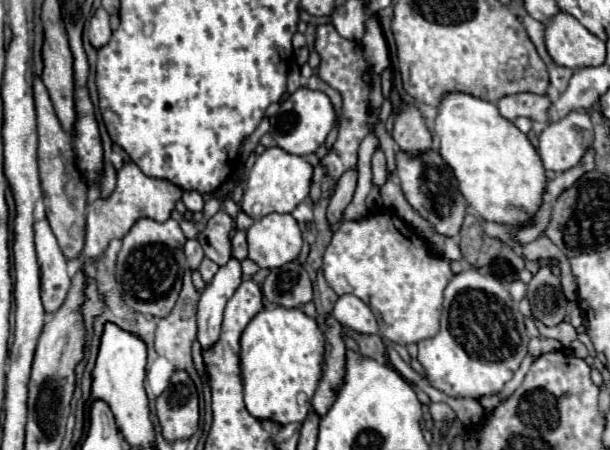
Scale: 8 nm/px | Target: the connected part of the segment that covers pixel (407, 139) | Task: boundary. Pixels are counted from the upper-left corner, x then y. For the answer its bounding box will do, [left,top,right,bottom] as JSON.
[391,105,433,155]

